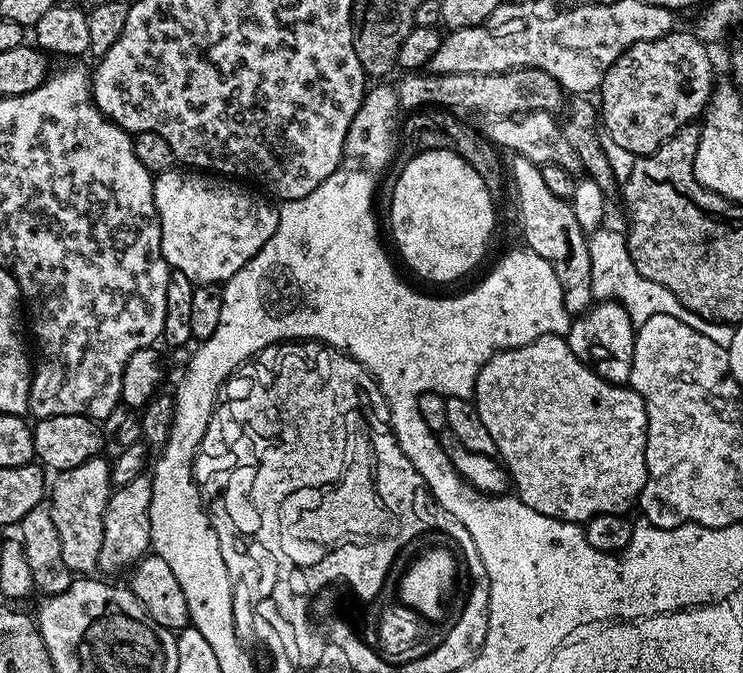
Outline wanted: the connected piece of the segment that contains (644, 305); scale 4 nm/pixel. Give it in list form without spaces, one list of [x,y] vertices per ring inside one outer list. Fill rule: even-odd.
[[[602,226],[589,235],[588,250],[590,254],[592,292],[597,301],[614,300],[623,306],[631,318],[635,327],[640,327],[657,314],[667,314],[672,318],[678,318],[691,329],[698,330],[711,338],[719,339],[720,330],[717,321],[702,319],[688,308],[682,306],[677,296],[666,289],[661,283],[652,279],[644,278],[638,274],[632,266],[631,254],[628,250],[627,237],[620,233]]]

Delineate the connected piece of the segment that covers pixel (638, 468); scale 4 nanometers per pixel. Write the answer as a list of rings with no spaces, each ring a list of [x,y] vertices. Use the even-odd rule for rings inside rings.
[[[543,336],[526,346],[507,348],[504,352],[495,352],[484,363],[482,370],[476,374],[474,403],[478,410],[478,415],[480,415],[482,422],[486,425],[486,431],[489,432],[490,438],[494,438],[496,456],[499,457],[504,467],[508,470],[511,487],[525,508],[538,510],[538,514],[546,514],[550,518],[569,520],[571,524],[589,522],[598,515],[628,514],[631,508],[634,508],[640,492],[648,480],[646,454],[644,453],[646,450],[646,438],[648,437],[646,406],[642,402],[640,395],[631,386],[606,382],[595,370],[583,364],[574,354],[574,350],[570,350],[565,337]]]

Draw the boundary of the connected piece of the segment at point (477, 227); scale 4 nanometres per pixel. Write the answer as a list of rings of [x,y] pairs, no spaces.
[[[428,148],[420,150],[416,157],[405,166],[400,172],[400,177],[396,180],[396,185],[392,188],[392,209],[388,212],[388,220],[392,223],[392,240],[396,243],[396,248],[400,251],[400,256],[421,276],[424,280],[433,280],[436,284],[448,284],[451,280],[460,280],[467,272],[472,272],[484,260],[484,255],[488,252],[488,243],[492,240],[492,231],[496,228],[497,205],[493,204],[490,198],[490,190],[486,190],[486,182],[478,178],[478,170],[470,166],[462,157],[447,150]]]

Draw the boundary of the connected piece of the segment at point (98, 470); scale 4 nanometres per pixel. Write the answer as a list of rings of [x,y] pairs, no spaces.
[[[103,455],[94,456],[89,460],[82,462],[80,466],[74,466],[70,470],[65,472],[55,473],[54,479],[50,484],[50,507],[52,510],[52,517],[54,518],[54,526],[58,529],[58,542],[62,542],[62,559],[66,562],[66,566],[70,566],[70,570],[73,574],[92,574],[97,571],[96,563],[98,562],[98,550],[102,550],[102,518],[106,514],[106,502],[108,497],[112,495],[114,491],[114,485],[112,482],[112,474],[109,461]]]

